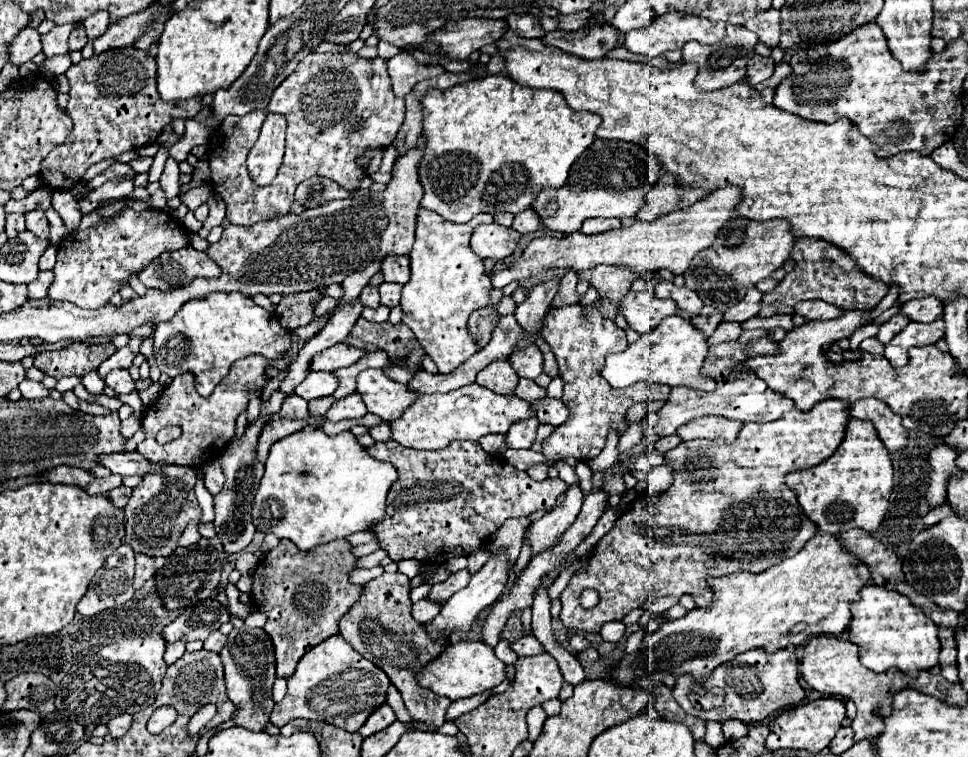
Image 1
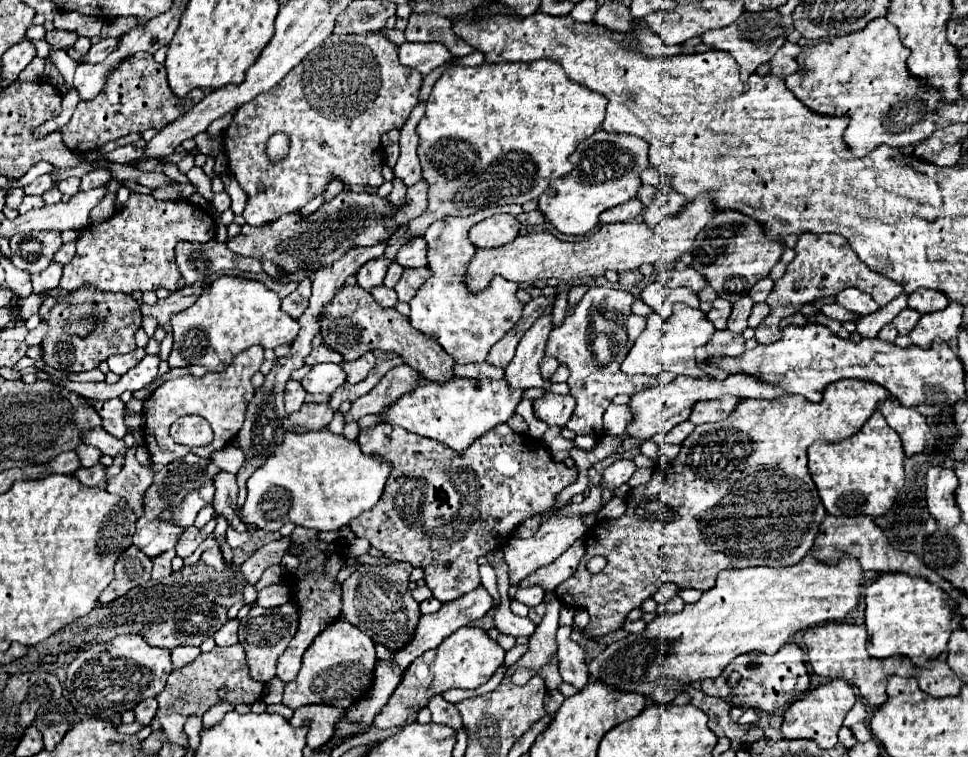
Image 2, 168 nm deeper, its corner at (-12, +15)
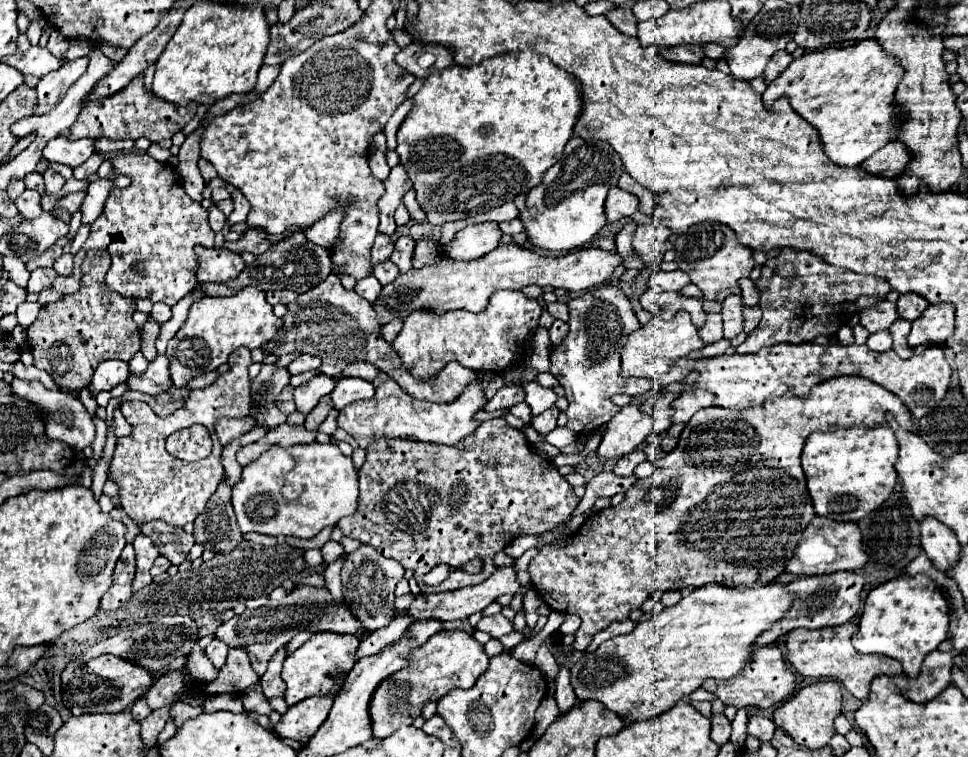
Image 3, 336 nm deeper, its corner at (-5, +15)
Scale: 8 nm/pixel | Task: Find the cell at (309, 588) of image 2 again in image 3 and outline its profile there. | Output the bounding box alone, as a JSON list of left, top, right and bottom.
[261,649,285,699]

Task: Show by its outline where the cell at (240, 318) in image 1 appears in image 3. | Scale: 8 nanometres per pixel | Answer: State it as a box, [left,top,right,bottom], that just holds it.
[167,287,283,387]

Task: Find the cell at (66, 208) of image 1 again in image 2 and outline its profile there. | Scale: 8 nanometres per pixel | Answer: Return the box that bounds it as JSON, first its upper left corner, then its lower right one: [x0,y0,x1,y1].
[58,177,80,197]

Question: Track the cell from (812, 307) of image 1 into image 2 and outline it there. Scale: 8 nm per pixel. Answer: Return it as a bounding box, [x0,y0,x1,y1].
[834,289,880,315]

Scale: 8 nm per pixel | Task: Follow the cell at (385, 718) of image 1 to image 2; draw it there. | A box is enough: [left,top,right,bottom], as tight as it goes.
[374,627,506,729]

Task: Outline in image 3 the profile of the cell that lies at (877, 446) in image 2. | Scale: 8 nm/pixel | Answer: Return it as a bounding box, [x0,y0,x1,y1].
[801,427,899,521]

